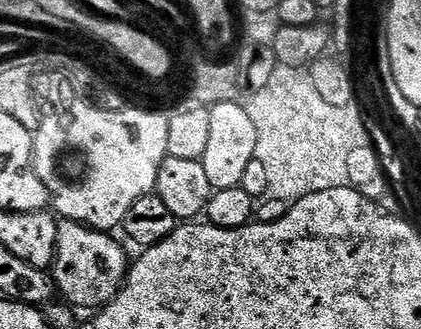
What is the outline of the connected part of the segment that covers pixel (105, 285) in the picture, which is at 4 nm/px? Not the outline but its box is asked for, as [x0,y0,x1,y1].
[50,219,130,310]

